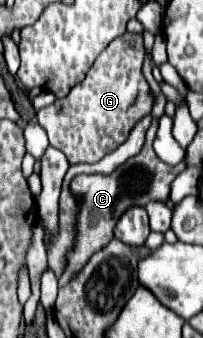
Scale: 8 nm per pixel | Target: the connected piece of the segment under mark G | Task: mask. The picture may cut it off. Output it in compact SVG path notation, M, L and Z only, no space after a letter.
M126 33L114 39L98 55L82 83L78 83L64 99L56 99L36 113L38 123L48 133L50 145L60 149L70 165L100 161L128 139L128 133L138 119L152 111L154 97L142 75L144 55L142 35Z

